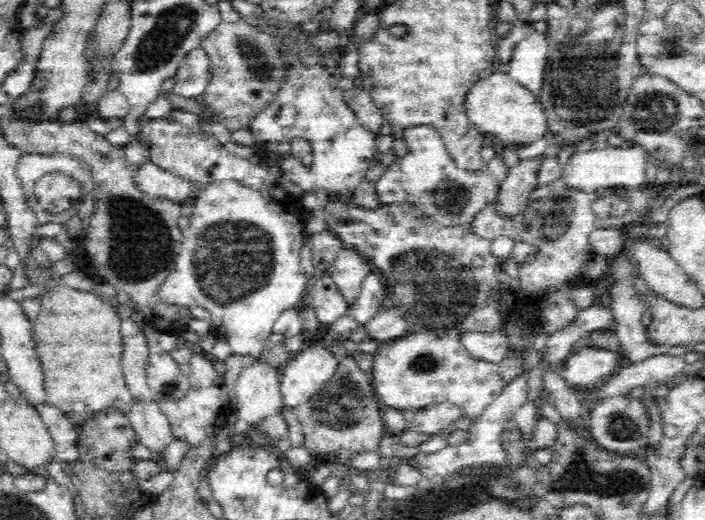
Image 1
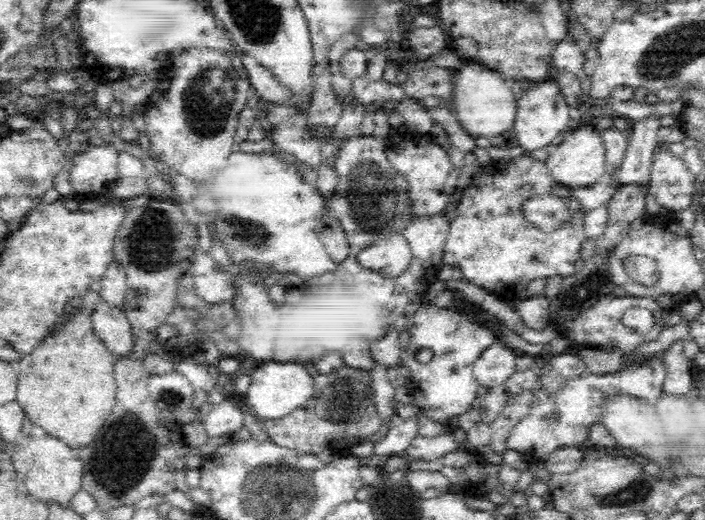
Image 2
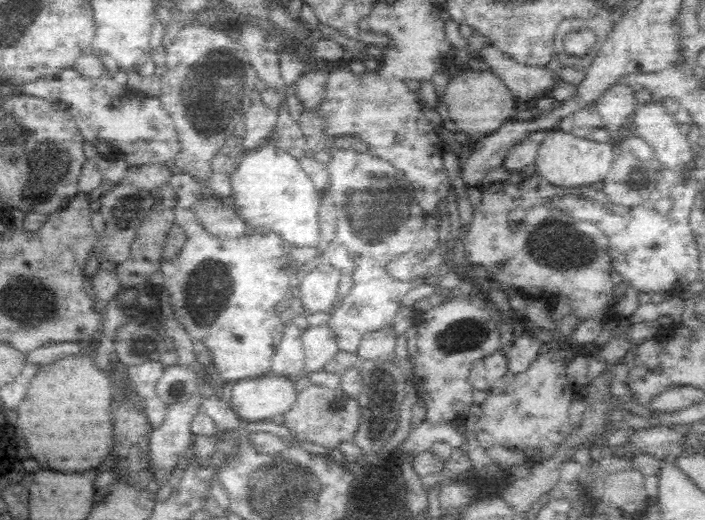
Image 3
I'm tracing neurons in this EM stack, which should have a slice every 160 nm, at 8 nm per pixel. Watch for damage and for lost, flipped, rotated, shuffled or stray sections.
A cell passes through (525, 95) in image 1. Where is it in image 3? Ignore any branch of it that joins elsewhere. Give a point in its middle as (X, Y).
(476, 102)

